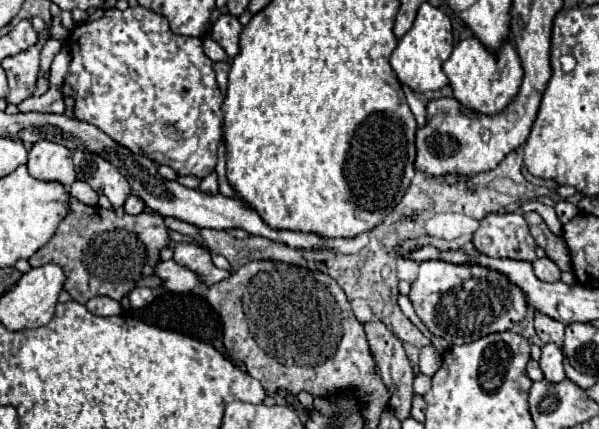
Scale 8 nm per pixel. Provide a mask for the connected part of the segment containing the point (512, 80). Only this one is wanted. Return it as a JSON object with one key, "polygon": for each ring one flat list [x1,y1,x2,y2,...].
{"polygon":[[476,37,464,39,454,47,450,59,442,65,442,69,448,77,454,97,464,107,484,113,484,115,502,113,510,105,510,101,516,97,522,83,520,57,516,55,516,49,508,41,500,47,500,51,490,53]]}

